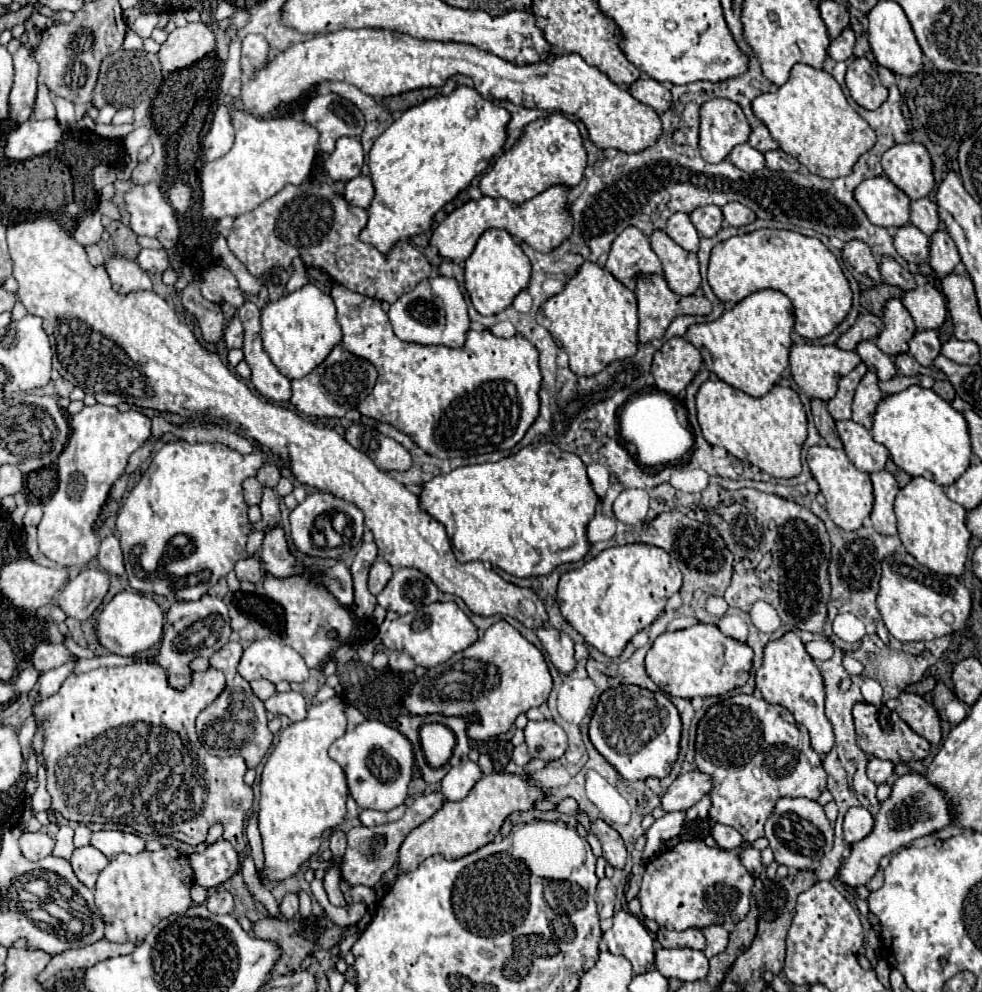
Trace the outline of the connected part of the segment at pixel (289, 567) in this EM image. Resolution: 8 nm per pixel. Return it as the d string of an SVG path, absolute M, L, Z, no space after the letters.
M271 528L271 530L263 530L263 544L259 550L259 560L261 560L261 568L267 574L273 574L277 578L285 578L291 574L301 572L303 568L295 562L295 558L291 556L291 552L287 550L287 542L283 536L283 528Z

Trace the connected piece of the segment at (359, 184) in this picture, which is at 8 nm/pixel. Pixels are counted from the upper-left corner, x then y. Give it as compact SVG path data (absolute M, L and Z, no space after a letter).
M357 176L345 184L345 200L359 208L369 208L373 200L373 182L367 176Z

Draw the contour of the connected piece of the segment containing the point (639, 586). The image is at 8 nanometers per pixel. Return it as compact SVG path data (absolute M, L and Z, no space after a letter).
M623 544L599 552L581 568L561 574L557 604L561 616L601 654L617 658L639 630L647 628L683 584L677 562L657 546Z

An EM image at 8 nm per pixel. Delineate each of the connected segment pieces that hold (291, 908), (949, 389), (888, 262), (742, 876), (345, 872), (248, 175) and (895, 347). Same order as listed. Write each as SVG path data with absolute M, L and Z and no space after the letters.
M285 894L279 908L281 908L285 918L293 918L299 912L299 896L297 894Z
M937 380L935 386L933 386L933 390L935 390L941 398L945 398L947 402L951 402L951 400L955 398L955 390L953 390L953 386L951 386L947 380Z
M881 256L881 260L879 260L879 272L883 276L883 282L895 284L901 290L915 288L915 280L913 280L911 272L907 272L905 268L901 268L901 264L895 262L891 256Z
M679 842L675 848L659 854L655 860L647 862L645 866L645 876L643 884L639 890L639 900L641 900L641 910L645 918L651 918L659 924L659 928L667 930L677 930L683 932L687 928L705 928L709 924L725 924L733 922L737 924L739 920L745 918L749 912L749 896L753 888L753 876L747 872L747 868L741 864L739 854L727 852L721 848L711 848L705 842Z
M429 792L429 794L421 794L417 796L409 806L407 812L401 820L391 822L391 824L383 824L383 826L357 826L351 828L347 832L347 850L343 854L341 860L341 878L345 882L349 882L351 886L355 884L363 884L363 886L373 886L375 882L379 882L379 878L397 864L397 854L399 854L399 846L405 840L405 836L417 828L419 824L423 824L425 820L429 820L445 802L445 796L441 792Z
M233 30L233 42L229 46L229 55L224 64L223 76L219 82L220 91L223 95L231 98L231 106L235 108L233 112L233 126L235 126L235 142L233 148L211 162L205 162L203 170L201 170L201 216L211 222L211 220L221 220L225 216L237 218L249 210L255 210L257 206L261 206L267 198L275 196L283 186L287 184L301 184L307 174L311 172L315 154L317 154L317 130L309 128L309 124L305 124L302 120L302 112L294 115L275 118L253 118L251 114L247 114L243 110L240 99L241 89L241 42Z
M891 298L887 300L883 308L883 330L879 332L875 344L887 354L887 356L897 356L901 352L909 350L909 336L915 332L915 324L905 312L905 306Z

